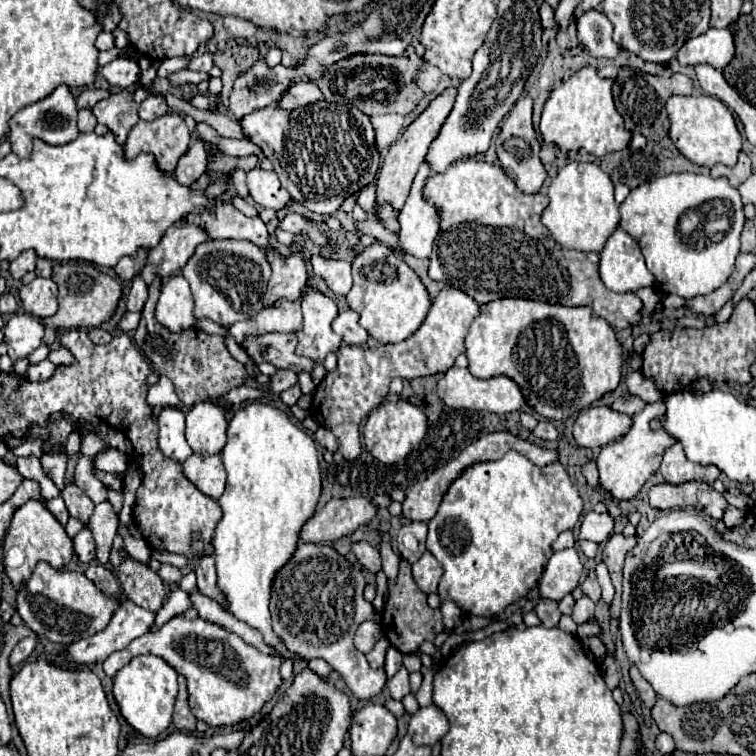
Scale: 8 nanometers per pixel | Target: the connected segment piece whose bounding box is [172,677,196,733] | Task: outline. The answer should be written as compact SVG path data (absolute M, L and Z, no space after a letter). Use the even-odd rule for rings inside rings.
M178 677L178 683L180 683L180 693L178 693L178 699L176 699L172 723L178 731L194 733L196 731L196 717L192 715L188 703L186 703L186 681L184 681L184 677Z

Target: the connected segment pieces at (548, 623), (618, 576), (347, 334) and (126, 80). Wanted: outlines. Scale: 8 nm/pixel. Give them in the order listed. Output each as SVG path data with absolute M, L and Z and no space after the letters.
M546 601L538 603L536 613L542 619L544 627L556 627L558 621L560 621L560 615L562 615L562 613L558 613L558 605L554 601L550 601L550 603L546 603Z
M612 535L606 545L604 545L604 551L602 551L602 561L606 563L608 571L610 571L610 577L612 577L612 583L614 583L614 589L616 589L616 595L614 595L614 601L612 601L612 607L610 607L610 615L612 617L620 617L620 609L622 609L622 567L624 567L624 559L628 555L628 551L632 551L636 545L636 539L634 537L622 537L622 535Z
M352 309L340 311L340 315L332 321L334 333L342 335L344 343L348 345L364 345L368 339L368 331L360 325L360 315Z
M126 57L114 59L112 63L108 63L108 65L102 67L104 79L110 85L116 85L116 87L122 87L122 89L132 87L140 79L140 73L142 73L142 69L140 69L138 61L126 59Z

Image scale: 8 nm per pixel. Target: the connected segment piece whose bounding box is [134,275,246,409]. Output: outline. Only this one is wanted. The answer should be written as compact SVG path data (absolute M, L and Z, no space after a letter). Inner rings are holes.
M156 275L150 285L150 297L142 309L140 325L134 333L134 341L138 343L142 353L150 359L154 371L158 375L166 375L174 383L176 393L182 399L184 407L190 409L200 401L206 401L210 397L220 397L228 393L232 387L242 385L246 379L246 367L226 351L224 339L220 335L208 335L194 327L180 333L170 333L154 317L154 307L158 297L160 297L160 277Z

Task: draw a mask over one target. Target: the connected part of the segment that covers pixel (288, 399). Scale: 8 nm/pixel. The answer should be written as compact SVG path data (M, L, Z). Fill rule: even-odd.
M297 383L295 386L291 387L288 390L283 391L280 394L280 398L287 406L291 407L296 405L298 399L301 397L302 392L299 384Z

